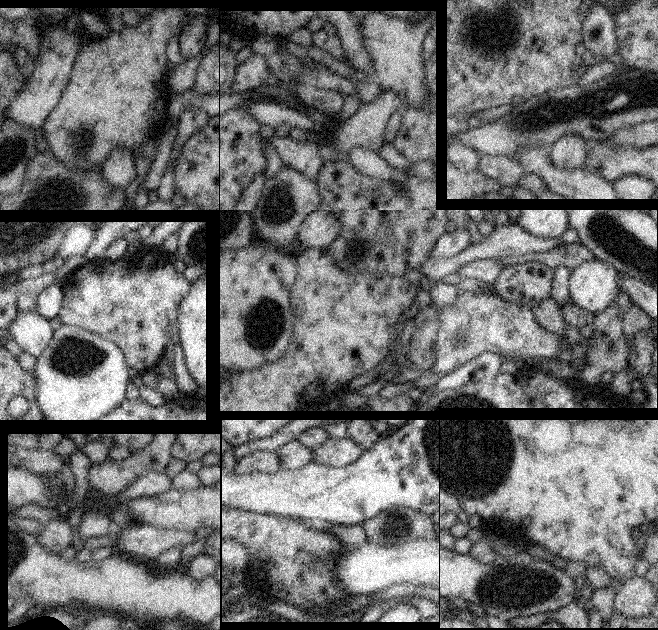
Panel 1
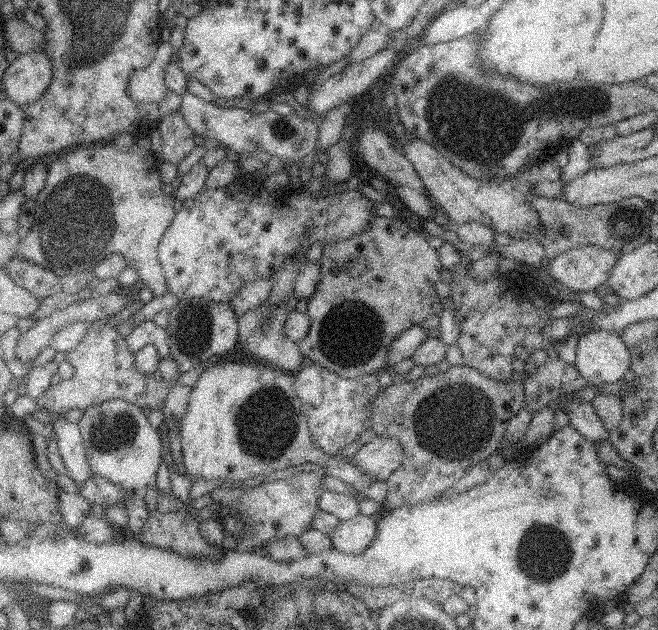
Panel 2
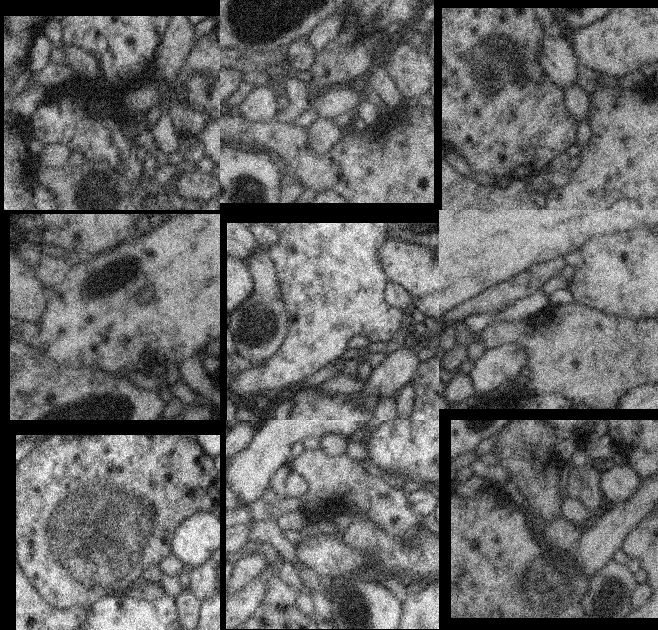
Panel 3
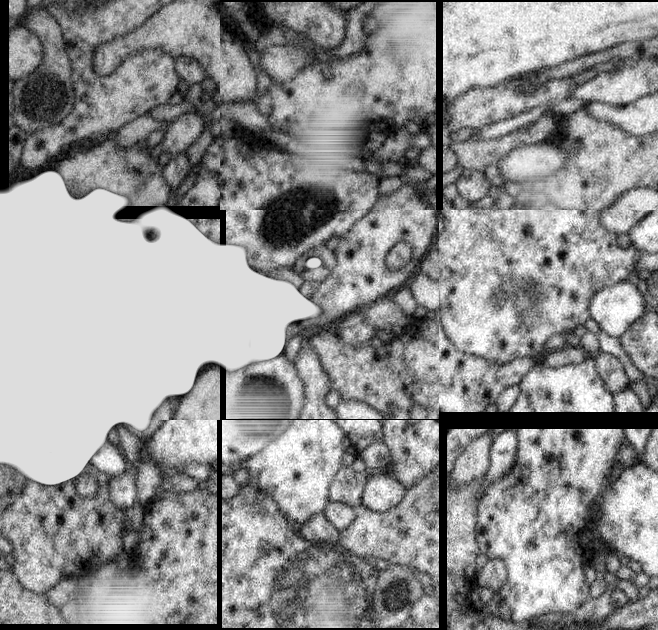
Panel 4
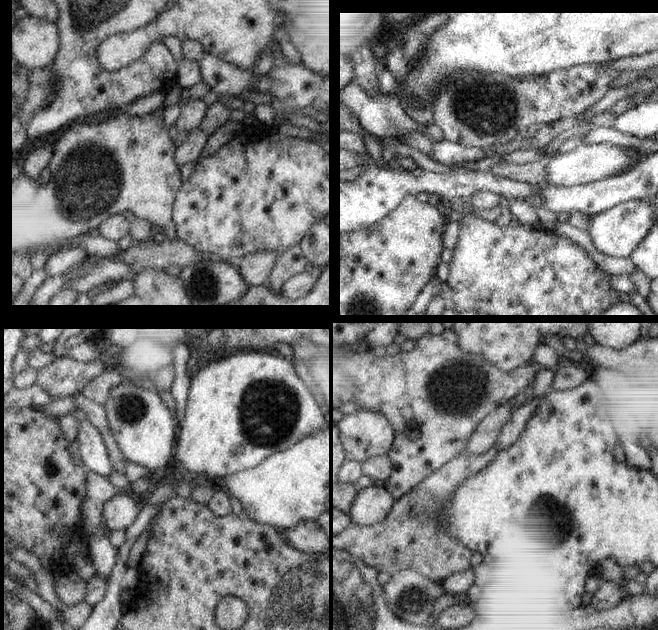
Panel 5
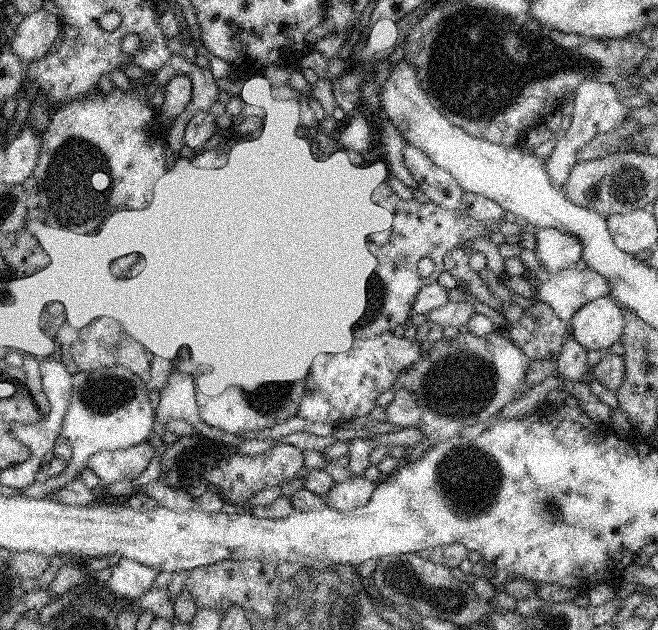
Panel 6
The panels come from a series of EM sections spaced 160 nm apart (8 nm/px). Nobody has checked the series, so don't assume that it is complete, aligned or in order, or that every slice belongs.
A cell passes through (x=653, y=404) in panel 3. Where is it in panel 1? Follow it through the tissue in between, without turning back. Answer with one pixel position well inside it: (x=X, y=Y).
(x=545, y=215)

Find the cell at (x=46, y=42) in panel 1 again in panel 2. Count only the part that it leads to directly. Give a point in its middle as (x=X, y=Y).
(x=7, y=214)

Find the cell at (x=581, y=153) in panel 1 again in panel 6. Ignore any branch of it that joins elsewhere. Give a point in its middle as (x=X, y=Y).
(x=597, y=109)

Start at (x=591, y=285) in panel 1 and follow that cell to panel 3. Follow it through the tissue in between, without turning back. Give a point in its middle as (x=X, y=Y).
(x=195, y=540)

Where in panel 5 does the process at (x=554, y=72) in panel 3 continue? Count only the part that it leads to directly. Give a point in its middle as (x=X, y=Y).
(x=94, y=450)

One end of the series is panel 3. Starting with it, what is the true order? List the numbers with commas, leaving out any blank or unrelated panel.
3, 4, 5, 2, 6, 1

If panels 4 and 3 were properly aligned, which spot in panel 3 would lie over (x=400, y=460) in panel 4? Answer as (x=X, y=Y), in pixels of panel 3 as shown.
(x=629, y=450)

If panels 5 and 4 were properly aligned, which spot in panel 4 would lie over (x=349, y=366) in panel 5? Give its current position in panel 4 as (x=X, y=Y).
(x=353, y=357)

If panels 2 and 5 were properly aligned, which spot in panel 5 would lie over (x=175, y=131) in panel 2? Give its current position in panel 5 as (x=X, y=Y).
(x=187, y=86)

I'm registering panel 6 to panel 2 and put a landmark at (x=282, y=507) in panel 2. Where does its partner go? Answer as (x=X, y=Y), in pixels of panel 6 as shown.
(x=285, y=471)

